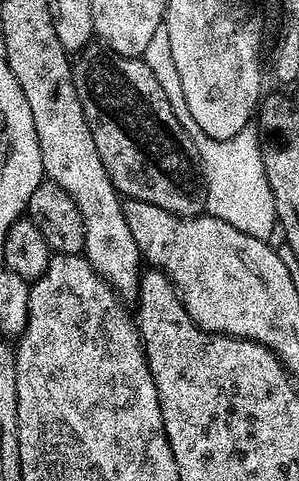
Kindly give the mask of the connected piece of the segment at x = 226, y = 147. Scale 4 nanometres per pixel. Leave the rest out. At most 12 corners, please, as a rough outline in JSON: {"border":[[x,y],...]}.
{"border":[[162,25],[142,58],[200,155],[207,214],[271,240],[262,139],[198,129]]}

